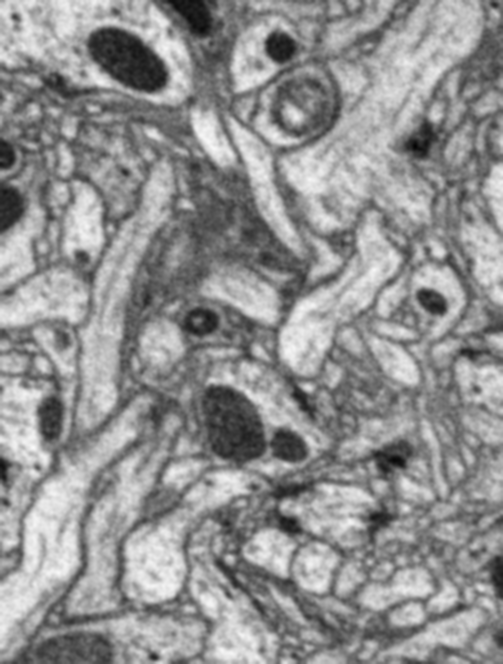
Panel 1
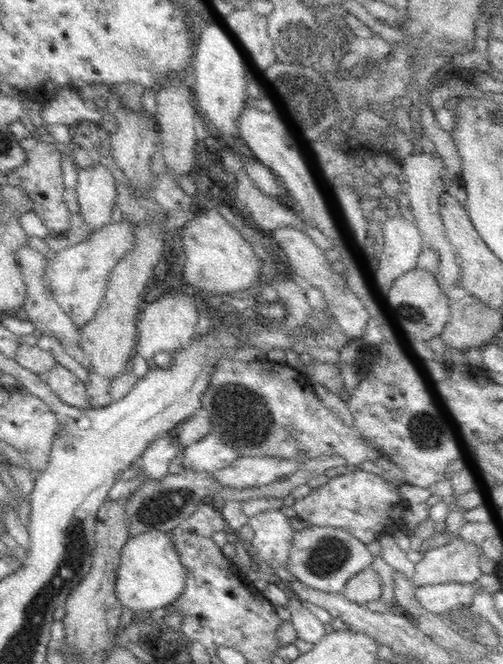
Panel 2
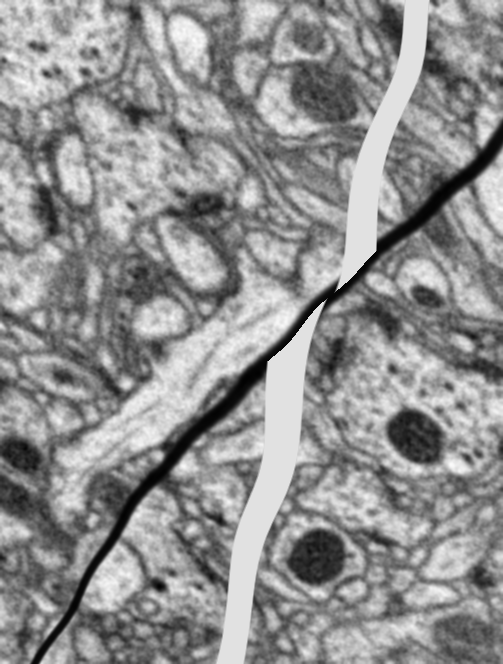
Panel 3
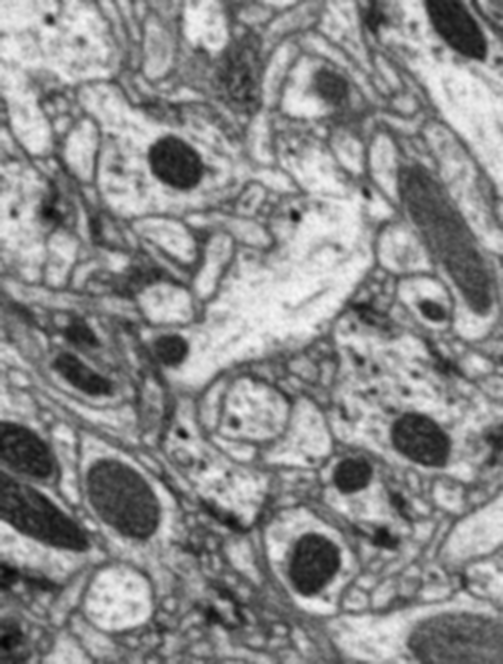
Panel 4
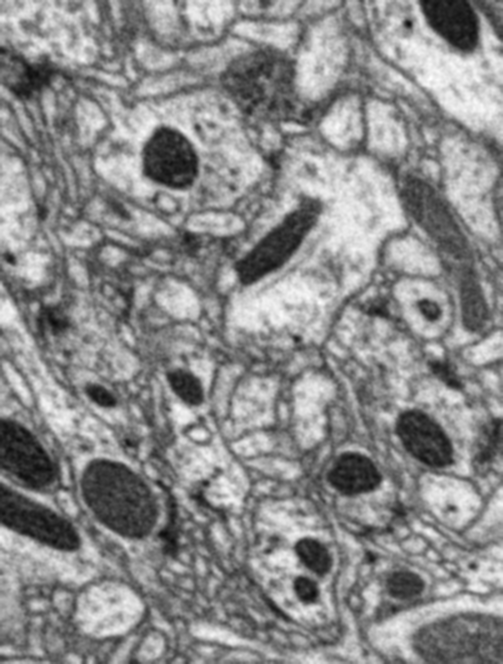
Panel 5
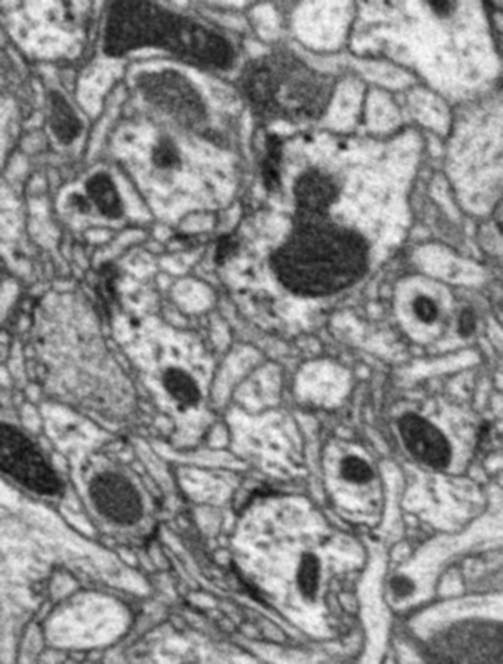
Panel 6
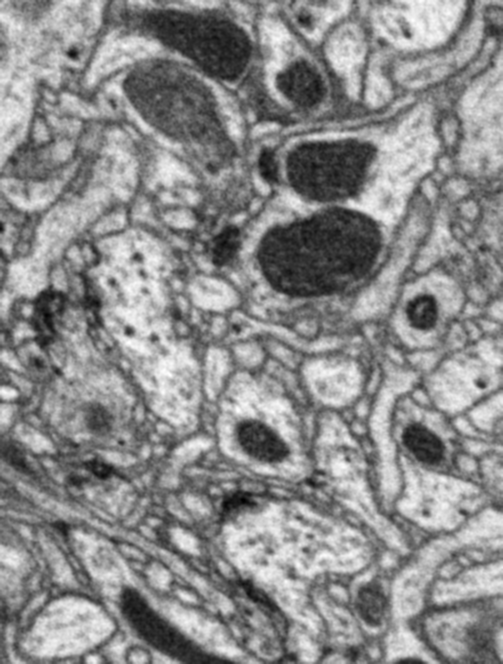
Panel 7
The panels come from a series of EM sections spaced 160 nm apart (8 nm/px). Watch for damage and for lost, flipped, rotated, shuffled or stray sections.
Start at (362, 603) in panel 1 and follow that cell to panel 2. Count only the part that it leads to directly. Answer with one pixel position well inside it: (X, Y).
(457, 562)

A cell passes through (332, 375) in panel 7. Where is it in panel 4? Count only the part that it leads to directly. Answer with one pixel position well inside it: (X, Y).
(306, 444)

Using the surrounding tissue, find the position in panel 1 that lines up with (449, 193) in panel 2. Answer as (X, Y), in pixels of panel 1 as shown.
(463, 185)

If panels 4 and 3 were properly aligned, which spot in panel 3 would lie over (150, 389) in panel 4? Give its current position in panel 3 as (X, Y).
(147, 395)

